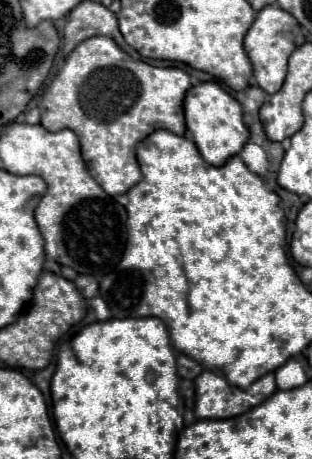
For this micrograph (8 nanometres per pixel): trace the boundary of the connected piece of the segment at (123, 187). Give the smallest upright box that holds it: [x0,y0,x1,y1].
[42,35,190,197]

